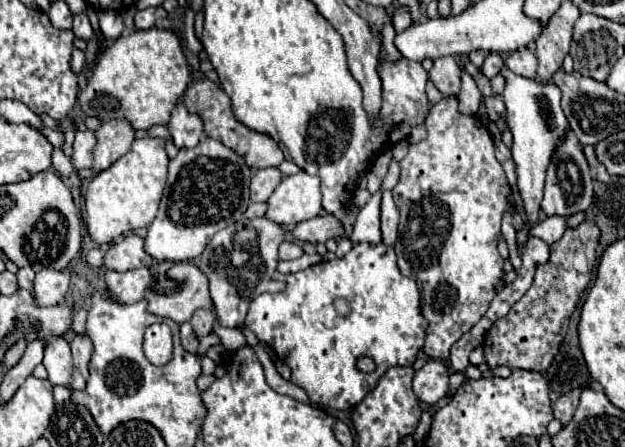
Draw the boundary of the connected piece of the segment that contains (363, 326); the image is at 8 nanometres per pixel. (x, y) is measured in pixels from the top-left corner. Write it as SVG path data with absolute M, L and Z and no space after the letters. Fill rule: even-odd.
M358 244L342 260L334 258L286 276L276 271L273 279L286 282L286 288L278 294L264 292L258 298L254 298L246 314L246 326L260 340L270 344L278 354L278 358L290 366L292 382L308 392L312 404L332 410L348 410L360 404L364 396L370 392L366 374L356 368L356 358L362 354L370 356L376 364L376 370L372 372L372 384L388 368L414 364L416 354L424 344L428 322L420 312L418 286L412 278L406 278L398 270L396 254L390 246ZM337 299L348 302L349 309L346 309L346 312L343 310L341 313L337 305L333 305Z

